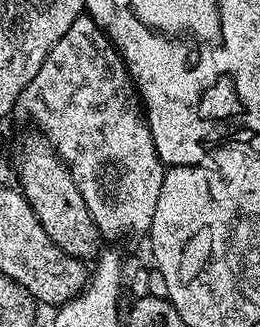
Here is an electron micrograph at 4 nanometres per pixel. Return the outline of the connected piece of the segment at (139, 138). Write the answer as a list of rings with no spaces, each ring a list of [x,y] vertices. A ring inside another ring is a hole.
[[[90,17],[72,20],[72,28],[56,40],[44,64],[40,64],[40,72],[36,72],[32,84],[18,97],[17,109],[23,110],[38,125],[37,129],[70,170],[103,239],[145,235],[149,231],[152,216],[156,216],[156,200],[160,200],[164,167],[152,144],[150,125],[146,123],[144,107],[130,79],[130,71],[108,35]]]

